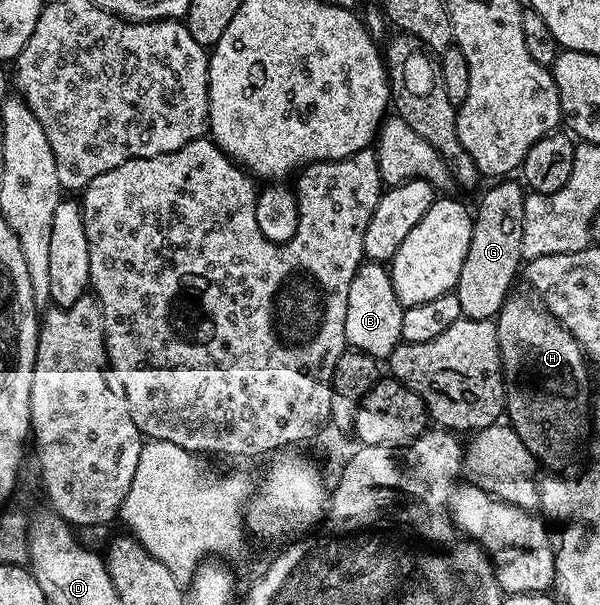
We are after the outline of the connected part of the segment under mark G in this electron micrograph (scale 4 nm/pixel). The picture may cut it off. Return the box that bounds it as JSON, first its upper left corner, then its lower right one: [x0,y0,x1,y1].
[456,177,526,320]

